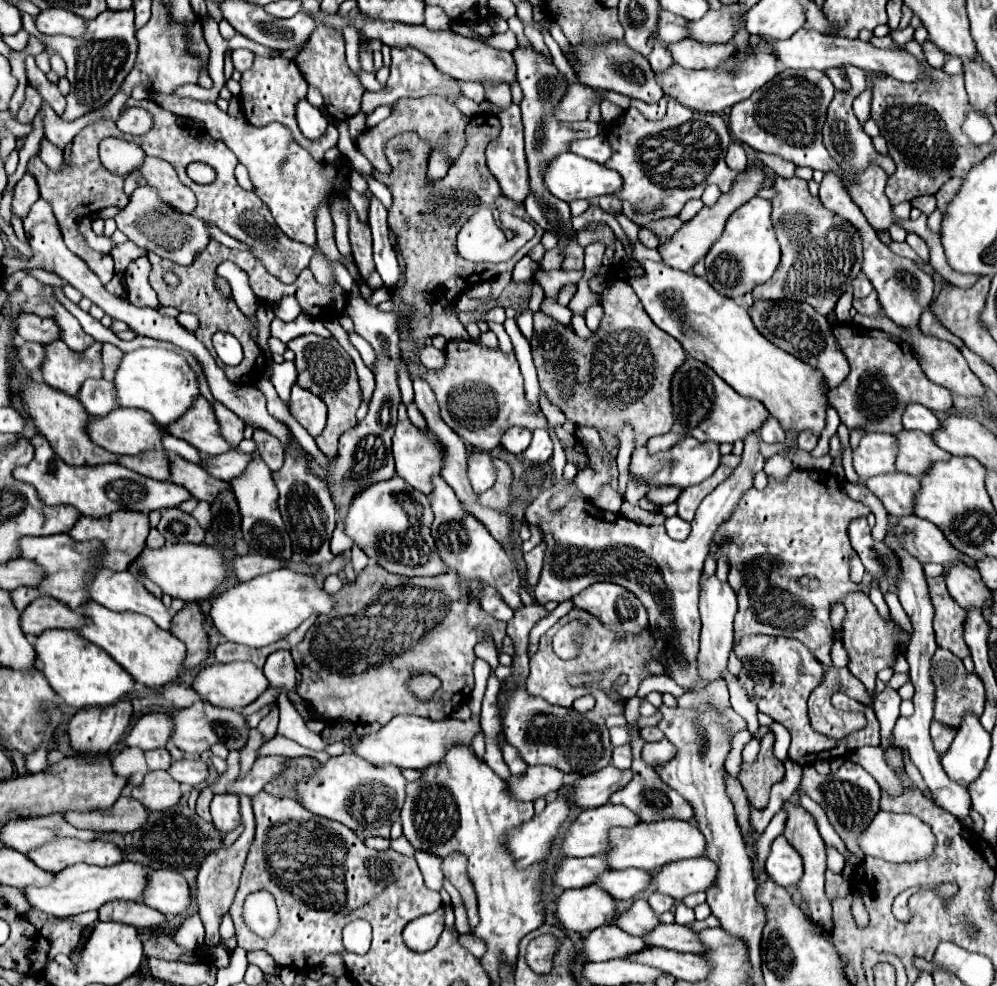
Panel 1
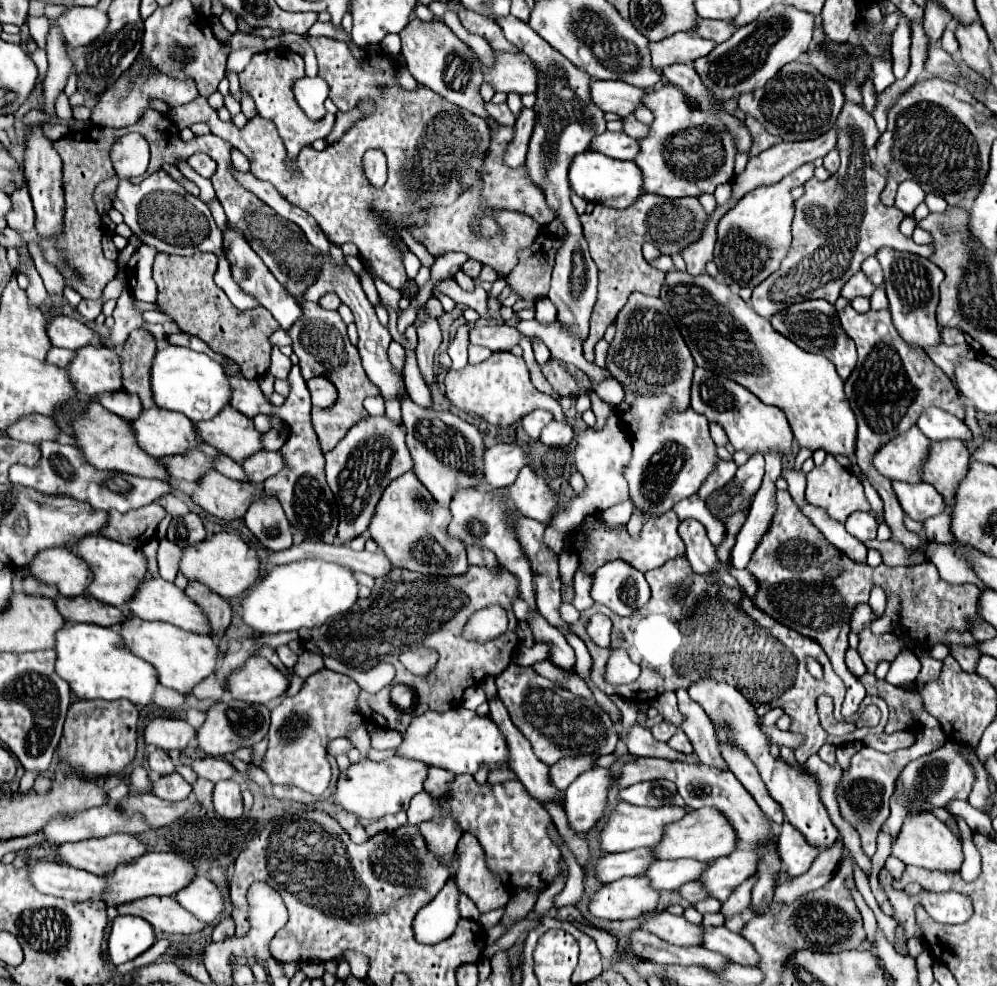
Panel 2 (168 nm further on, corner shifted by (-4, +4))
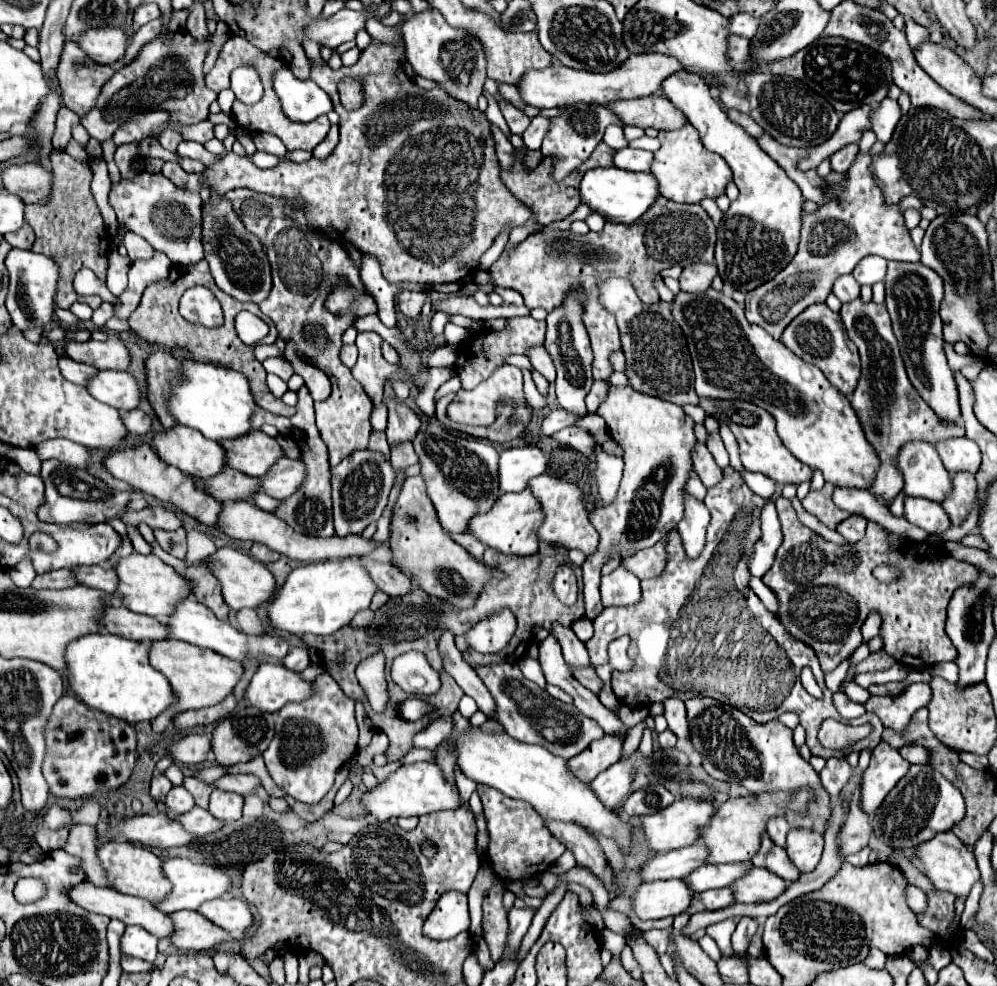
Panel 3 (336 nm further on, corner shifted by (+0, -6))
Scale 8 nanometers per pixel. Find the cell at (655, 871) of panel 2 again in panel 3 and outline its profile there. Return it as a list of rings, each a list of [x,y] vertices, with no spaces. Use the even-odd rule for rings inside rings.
[[[728,863],[728,865],[704,865],[690,873],[684,881],[696,891],[708,891],[708,889],[722,889],[744,877],[748,869],[752,869],[752,863]]]

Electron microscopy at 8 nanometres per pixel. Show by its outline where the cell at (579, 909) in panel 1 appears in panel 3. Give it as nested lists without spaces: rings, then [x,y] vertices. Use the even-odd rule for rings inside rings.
[[[682,879],[644,883],[634,893],[634,911],[640,919],[660,919],[684,913],[696,893]]]

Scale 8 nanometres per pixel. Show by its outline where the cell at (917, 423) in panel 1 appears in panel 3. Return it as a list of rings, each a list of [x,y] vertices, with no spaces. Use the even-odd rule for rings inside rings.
[[[956,437],[956,439],[946,439],[934,445],[936,451],[940,453],[944,467],[950,473],[972,473],[976,475],[976,471],[980,469],[980,449],[978,445],[968,439],[968,437]]]

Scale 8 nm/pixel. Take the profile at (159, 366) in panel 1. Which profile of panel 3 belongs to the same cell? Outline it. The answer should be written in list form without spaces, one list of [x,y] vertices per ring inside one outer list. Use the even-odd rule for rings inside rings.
[[[182,361],[180,381],[170,395],[168,409],[180,425],[198,429],[208,439],[224,441],[244,437],[252,431],[250,417],[256,411],[256,401],[252,397],[250,381],[244,377],[244,373],[222,369],[210,363],[206,365],[196,361]]]

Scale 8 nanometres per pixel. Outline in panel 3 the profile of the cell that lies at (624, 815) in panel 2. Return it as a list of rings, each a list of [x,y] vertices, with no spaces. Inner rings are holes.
[[[682,797],[662,809],[660,813],[644,817],[644,835],[652,851],[672,851],[680,847],[688,847],[700,839],[700,829],[708,823],[708,817],[716,813],[716,803],[708,805],[708,801],[692,801],[692,797]]]

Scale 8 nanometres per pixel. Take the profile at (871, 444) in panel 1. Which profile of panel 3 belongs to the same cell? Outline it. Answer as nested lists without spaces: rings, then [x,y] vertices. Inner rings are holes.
[[[910,441],[900,451],[900,471],[904,475],[904,493],[942,503],[952,489],[952,475],[940,461],[934,445]]]

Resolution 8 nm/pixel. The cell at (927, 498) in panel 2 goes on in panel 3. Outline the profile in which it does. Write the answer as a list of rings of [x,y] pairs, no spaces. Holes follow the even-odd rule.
[[[906,497],[904,505],[906,505],[904,517],[912,525],[928,533],[942,533],[950,527],[950,517],[946,515],[940,503],[932,503],[928,499],[918,499],[918,497]]]

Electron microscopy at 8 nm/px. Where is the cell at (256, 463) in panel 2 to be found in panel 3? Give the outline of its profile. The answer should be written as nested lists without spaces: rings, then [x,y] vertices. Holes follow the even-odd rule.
[[[282,457],[260,481],[262,483],[262,491],[278,501],[282,501],[284,497],[290,497],[290,493],[296,493],[296,489],[304,483],[304,461],[296,459],[288,459]]]

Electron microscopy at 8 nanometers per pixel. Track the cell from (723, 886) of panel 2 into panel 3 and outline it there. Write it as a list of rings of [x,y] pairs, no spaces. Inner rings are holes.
[[[754,867],[746,877],[738,879],[734,885],[730,885],[738,903],[764,903],[780,897],[788,883],[768,869]]]

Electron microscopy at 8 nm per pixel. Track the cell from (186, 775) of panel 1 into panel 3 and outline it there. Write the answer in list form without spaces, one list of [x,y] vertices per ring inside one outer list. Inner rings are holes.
[[[224,775],[220,777],[214,787],[222,789],[222,791],[234,791],[240,795],[250,795],[256,791],[256,787],[260,787],[260,779],[256,775]]]

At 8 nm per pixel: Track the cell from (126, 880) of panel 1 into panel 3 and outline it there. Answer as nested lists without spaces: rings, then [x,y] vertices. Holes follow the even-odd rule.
[[[166,859],[164,873],[172,881],[172,895],[166,897],[164,901],[156,903],[154,907],[162,909],[166,913],[174,913],[180,909],[198,909],[198,905],[202,905],[204,901],[224,897],[232,889],[230,877],[220,867],[208,865],[208,863],[192,863],[190,859]]]

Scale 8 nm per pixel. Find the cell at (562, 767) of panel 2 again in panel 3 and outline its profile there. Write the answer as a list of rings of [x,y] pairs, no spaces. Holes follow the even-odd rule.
[[[610,733],[604,735],[598,741],[592,741],[584,753],[578,753],[568,761],[570,771],[580,779],[580,781],[594,781],[598,773],[614,765],[622,757],[622,745],[624,745],[624,735],[618,733],[612,737]]]

